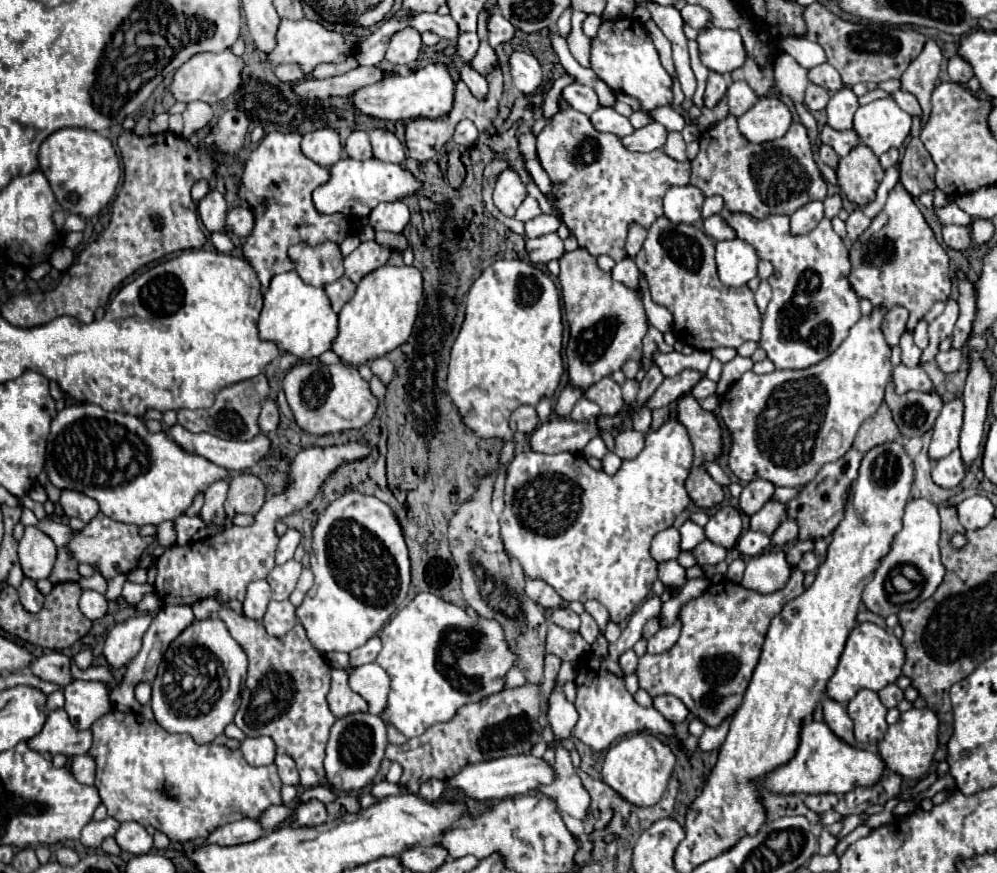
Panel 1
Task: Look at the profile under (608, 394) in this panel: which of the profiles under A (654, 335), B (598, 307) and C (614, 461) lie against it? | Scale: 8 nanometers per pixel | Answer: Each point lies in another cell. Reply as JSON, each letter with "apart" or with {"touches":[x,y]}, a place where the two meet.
{"A":"apart","B":{"touches":[597,382]},"C":"apart"}

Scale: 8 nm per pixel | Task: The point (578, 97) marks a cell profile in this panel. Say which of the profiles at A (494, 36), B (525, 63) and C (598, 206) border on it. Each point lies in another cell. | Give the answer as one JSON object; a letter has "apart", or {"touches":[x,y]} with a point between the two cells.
{"A":"apart","B":"apart","C":{"touches":[579,110]}}

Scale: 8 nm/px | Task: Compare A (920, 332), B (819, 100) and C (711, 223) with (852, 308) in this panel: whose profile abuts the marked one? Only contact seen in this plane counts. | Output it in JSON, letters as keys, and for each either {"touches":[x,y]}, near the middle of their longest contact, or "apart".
{"A":"apart","B":"apart","C":{"touches":[728,225]}}

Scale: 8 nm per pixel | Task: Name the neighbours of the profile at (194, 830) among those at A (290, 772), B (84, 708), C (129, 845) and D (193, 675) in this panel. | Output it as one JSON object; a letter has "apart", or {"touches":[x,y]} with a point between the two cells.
{"A":{"touches":[278,774]},"B":{"touches":[100,718]},"C":{"touches":[135,822]},"D":{"touches":[182,732]}}

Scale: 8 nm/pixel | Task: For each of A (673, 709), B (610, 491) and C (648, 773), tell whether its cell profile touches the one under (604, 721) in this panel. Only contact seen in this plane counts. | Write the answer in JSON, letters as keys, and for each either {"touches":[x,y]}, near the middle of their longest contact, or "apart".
{"A":{"touches":[661,715]},"B":{"touches":[637,607]},"C":{"touches":[638,732]}}

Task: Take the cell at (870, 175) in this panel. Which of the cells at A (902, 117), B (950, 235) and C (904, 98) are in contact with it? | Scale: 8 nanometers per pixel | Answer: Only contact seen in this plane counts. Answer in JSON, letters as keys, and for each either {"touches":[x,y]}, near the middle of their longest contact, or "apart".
{"A":{"touches":[870,149]},"B":"apart","C":"apart"}

